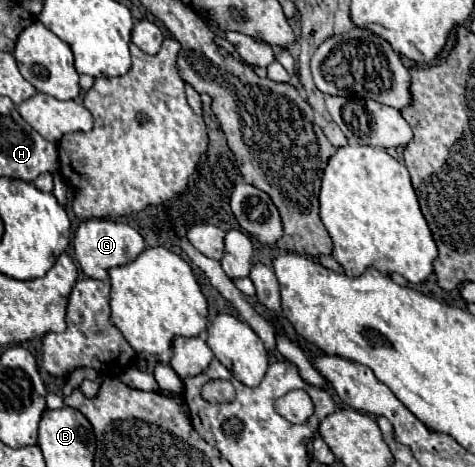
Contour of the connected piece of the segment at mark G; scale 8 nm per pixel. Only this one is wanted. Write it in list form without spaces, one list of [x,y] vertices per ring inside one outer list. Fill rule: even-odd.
[[[85,220],[79,224],[75,238],[73,238],[73,250],[75,258],[81,266],[81,270],[89,278],[107,280],[107,270],[113,266],[125,266],[133,262],[145,248],[145,242],[137,230],[133,230],[129,224],[115,222],[115,220]]]

